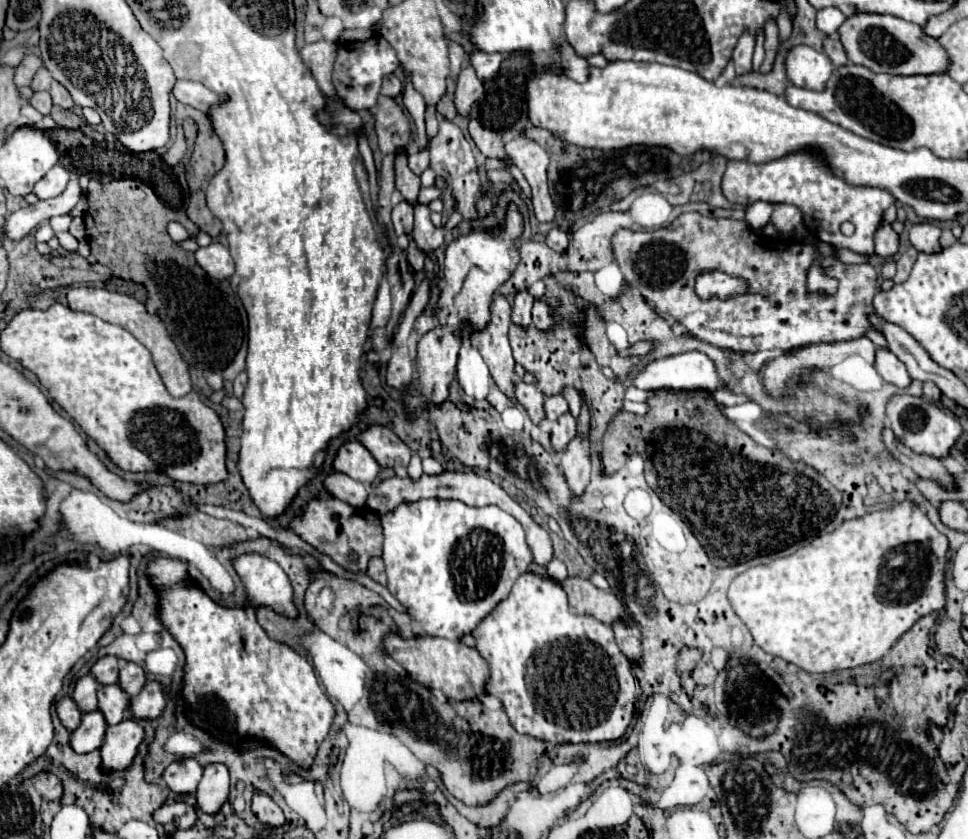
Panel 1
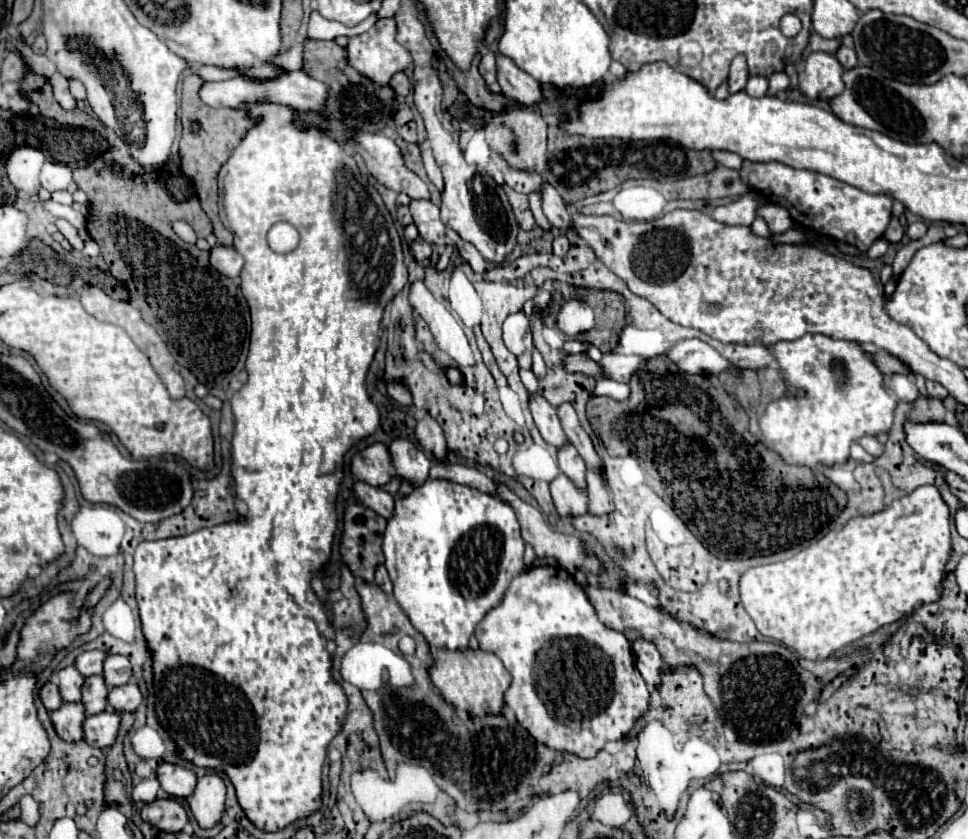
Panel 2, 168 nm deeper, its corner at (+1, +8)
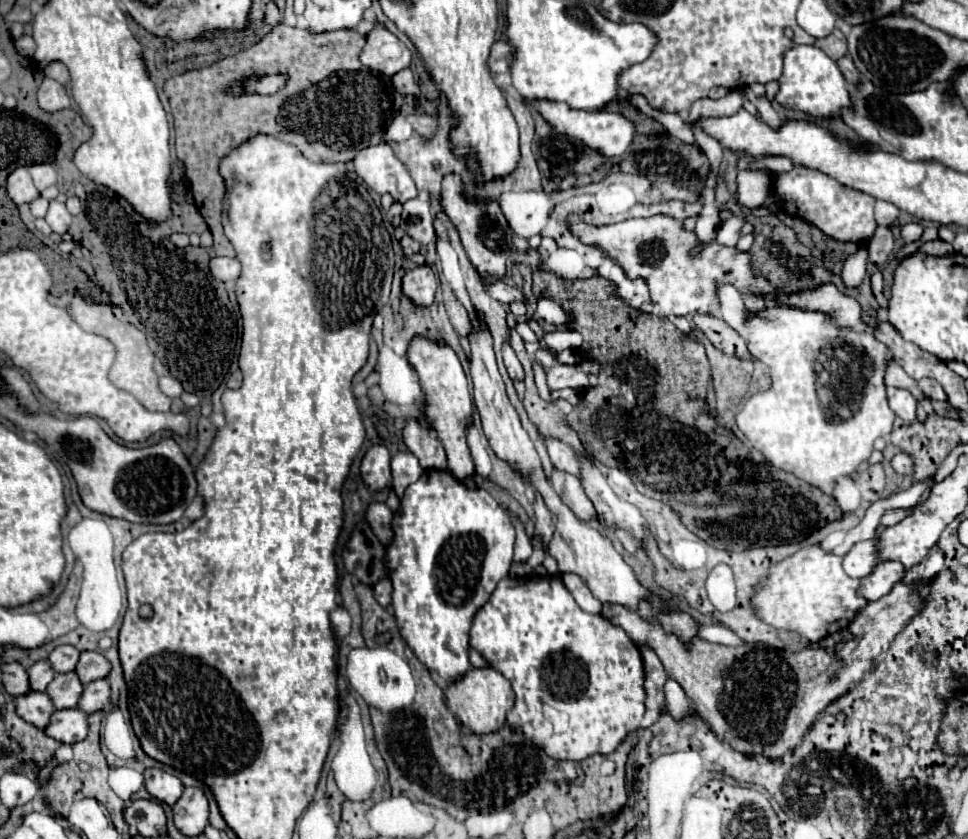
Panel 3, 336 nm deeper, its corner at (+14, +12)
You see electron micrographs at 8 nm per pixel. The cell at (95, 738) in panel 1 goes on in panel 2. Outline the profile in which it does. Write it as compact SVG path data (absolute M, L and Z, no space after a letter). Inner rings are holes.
M63 703L57 711L51 711L49 715L57 735L63 741L83 739L83 719L87 719L87 713L81 703Z

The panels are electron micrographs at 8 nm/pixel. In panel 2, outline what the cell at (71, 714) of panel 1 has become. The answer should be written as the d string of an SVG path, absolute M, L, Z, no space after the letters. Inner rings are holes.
M45 683L41 689L41 701L47 707L47 711L57 711L63 705L63 697L59 695L57 685L53 683Z

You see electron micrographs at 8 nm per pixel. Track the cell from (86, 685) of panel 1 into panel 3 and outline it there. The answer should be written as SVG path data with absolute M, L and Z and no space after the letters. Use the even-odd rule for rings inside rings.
M38 661L28 669L28 679L30 679L30 689L34 691L44 691L46 685L52 681L56 673L52 671L48 661Z

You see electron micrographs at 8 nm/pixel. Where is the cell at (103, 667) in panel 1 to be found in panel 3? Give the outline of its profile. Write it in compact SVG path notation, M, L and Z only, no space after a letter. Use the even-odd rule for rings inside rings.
M60 645L48 655L48 663L50 663L50 667L54 667L56 673L74 671L74 667L78 663L78 655L80 655L80 651L76 647Z

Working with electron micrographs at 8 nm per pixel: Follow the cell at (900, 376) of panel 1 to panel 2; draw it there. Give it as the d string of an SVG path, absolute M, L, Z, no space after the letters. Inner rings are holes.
M893 373L889 375L889 385L895 389L897 397L903 399L903 401L915 401L919 391L915 387L915 381L909 377L909 375L903 375L903 373Z

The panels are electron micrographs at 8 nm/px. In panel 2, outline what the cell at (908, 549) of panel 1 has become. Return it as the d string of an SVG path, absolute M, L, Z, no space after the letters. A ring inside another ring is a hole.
M923 485L895 499L875 515L849 519L843 527L831 529L825 537L813 541L809 547L785 561L747 569L739 579L739 597L763 637L783 643L803 659L825 661L835 651L855 645L883 625L897 623L903 617L913 615L919 603L925 605L939 601L949 551L949 507L933 485Z

